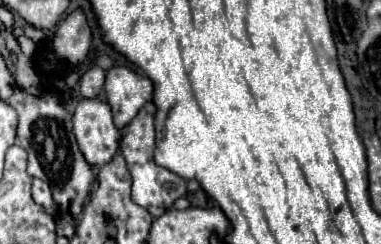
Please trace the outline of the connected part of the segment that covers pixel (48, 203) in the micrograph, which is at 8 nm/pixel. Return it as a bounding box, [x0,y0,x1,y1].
[32,178,56,216]

